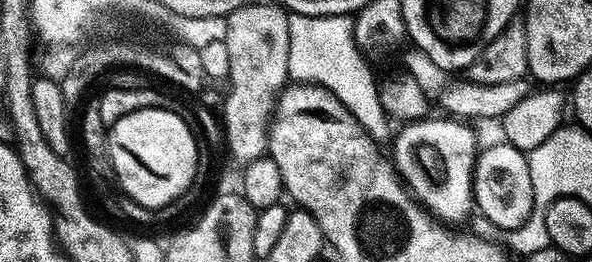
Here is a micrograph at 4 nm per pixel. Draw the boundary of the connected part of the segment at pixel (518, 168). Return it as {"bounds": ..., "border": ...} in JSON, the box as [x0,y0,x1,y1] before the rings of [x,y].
{"bounds":[473,142,534,229],"border":[[[500,142],[487,149],[485,147],[478,153],[473,167],[473,199],[476,209],[483,213],[491,223],[501,229],[519,228],[529,214],[531,214],[534,189],[531,188],[531,174],[528,157],[507,142]]]}

